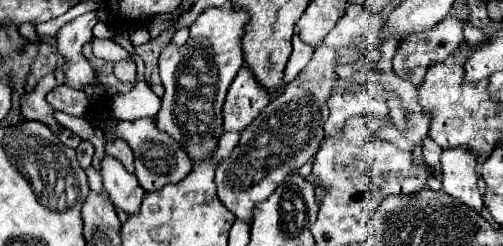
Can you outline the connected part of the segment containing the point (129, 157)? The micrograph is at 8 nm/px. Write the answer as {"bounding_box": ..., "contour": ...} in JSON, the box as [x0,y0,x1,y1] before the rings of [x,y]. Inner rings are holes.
{"bounding_box":[106,141,134,173],"contour":[[[106,141],[106,153],[110,157],[116,157],[128,173],[134,173],[134,155],[124,141]]]}

